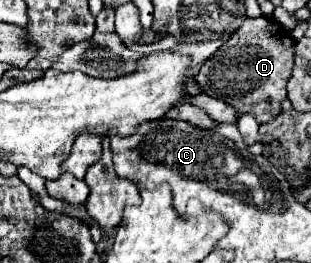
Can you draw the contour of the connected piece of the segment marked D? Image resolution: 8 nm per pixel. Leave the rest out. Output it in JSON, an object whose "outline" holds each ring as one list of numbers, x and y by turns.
{"outline":[[247,17,213,57,203,63,195,81,203,93,231,103,241,115,251,113,259,123,267,123,281,113,281,103,287,97,287,81,293,69,293,45,293,37,277,21]]}

